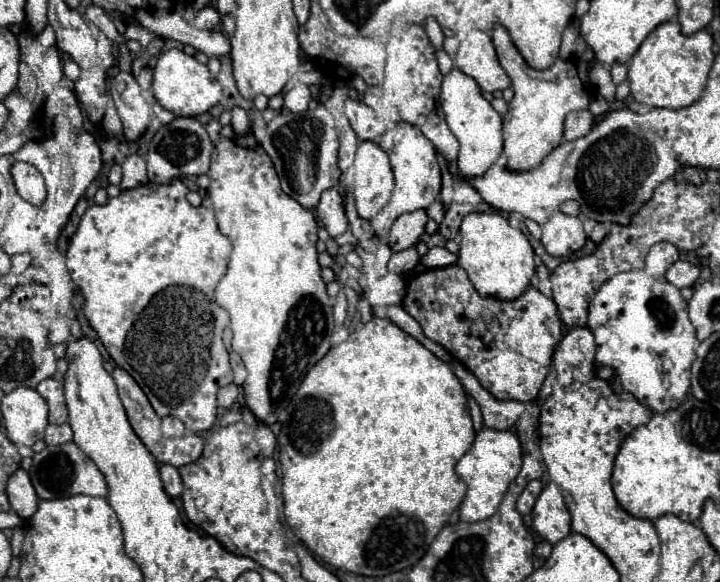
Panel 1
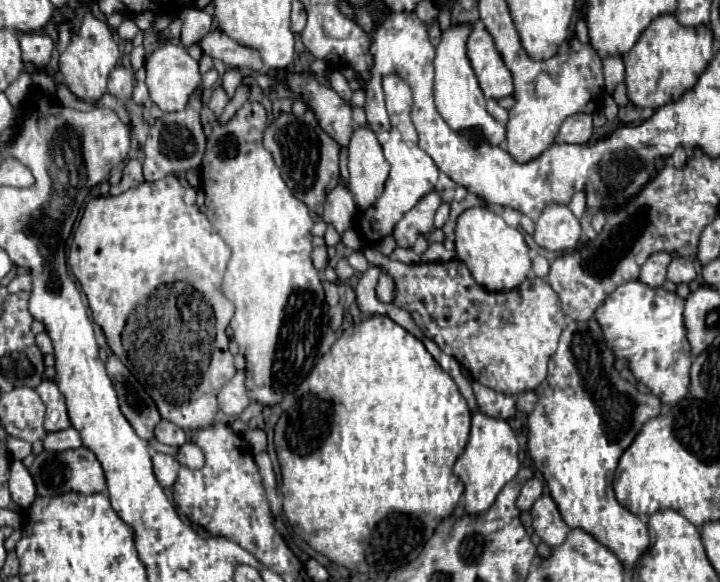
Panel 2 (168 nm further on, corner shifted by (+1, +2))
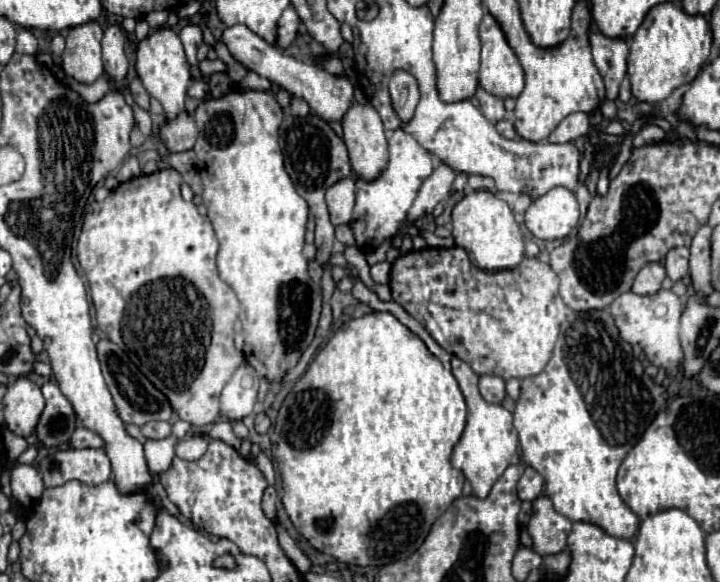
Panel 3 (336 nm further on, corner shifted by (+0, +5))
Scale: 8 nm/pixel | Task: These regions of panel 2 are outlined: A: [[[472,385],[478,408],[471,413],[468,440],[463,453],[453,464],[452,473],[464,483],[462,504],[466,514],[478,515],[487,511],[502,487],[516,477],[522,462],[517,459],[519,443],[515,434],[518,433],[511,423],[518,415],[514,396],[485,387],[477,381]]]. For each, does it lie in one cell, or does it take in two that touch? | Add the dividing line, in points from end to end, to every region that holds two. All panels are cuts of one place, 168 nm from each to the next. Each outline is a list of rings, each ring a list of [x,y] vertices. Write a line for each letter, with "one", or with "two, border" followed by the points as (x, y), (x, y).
A: two, border (478, 407), (484, 414), (505, 418), (510, 421)

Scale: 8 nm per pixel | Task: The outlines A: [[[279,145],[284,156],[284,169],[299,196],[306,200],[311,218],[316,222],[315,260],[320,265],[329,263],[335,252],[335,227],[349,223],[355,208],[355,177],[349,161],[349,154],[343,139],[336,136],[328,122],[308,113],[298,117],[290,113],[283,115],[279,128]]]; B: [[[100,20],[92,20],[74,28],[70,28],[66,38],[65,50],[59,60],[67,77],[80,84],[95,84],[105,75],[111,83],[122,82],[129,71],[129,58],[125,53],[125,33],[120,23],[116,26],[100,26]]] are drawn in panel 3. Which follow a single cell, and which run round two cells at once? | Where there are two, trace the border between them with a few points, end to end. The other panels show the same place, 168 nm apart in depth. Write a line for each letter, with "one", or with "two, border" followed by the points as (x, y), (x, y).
A: two, border (352, 176), (339, 179), (324, 194), (329, 220), (335, 226)
B: two, border (105, 28), (100, 41), (105, 74)

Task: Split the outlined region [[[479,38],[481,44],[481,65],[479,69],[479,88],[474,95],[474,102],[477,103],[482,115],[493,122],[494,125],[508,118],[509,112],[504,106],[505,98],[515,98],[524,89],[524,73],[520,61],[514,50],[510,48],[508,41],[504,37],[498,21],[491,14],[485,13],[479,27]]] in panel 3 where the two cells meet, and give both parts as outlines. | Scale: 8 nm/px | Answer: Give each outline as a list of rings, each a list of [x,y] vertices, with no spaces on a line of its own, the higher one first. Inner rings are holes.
[[[485,13],[479,27],[479,38],[481,44],[481,65],[479,69],[479,87],[484,88],[489,94],[494,94],[498,98],[515,98],[524,89],[524,73],[520,61],[514,50],[510,48],[508,41],[504,37],[498,21],[491,14]]]
[[[479,87],[477,92],[474,95],[474,102],[477,103],[479,110],[482,111],[482,115],[493,122],[494,125],[508,118],[509,112],[504,106],[504,99],[494,96],[494,94],[489,94],[484,90],[484,88]]]

